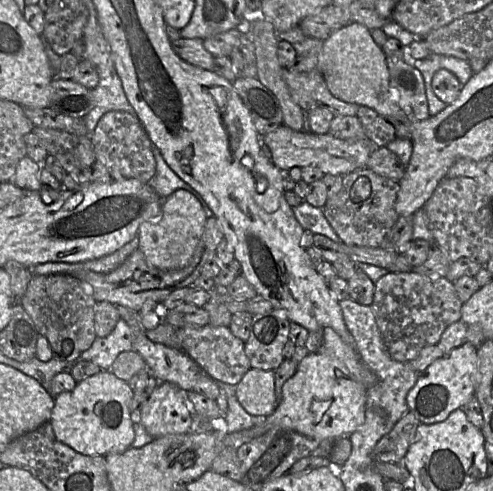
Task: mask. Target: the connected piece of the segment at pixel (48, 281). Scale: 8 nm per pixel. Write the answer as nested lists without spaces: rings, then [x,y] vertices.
[[[69,274],[33,275],[20,299],[21,306],[32,318],[37,331],[45,336],[53,357],[72,365],[95,341],[96,300],[89,287]]]

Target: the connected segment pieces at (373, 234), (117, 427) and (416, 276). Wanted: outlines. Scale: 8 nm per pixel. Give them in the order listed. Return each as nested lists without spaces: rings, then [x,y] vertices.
[[[367,167],[355,170],[343,177],[341,190],[327,199],[323,214],[343,243],[378,248],[399,219],[395,210],[399,188],[399,181],[378,175]]]
[[[101,371],[77,383],[72,391],[62,392],[56,396],[49,422],[56,438],[80,454],[88,456],[120,454],[131,447],[135,438],[131,419],[133,395],[127,382],[117,378],[111,371]]]
[[[411,271],[389,272],[375,282],[371,308],[388,354],[398,362],[407,363],[423,348],[437,345],[445,329],[461,320],[462,306],[453,282]]]

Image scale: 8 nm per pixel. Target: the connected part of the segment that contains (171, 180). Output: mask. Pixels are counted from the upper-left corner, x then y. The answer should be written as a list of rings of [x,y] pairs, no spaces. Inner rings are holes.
[[[152,144],[153,154],[156,161],[156,172],[150,185],[154,191],[162,198],[165,199],[176,190],[186,190],[193,194],[200,204],[202,205],[206,217],[210,218],[215,216],[209,206],[206,204],[201,195],[194,190],[190,185],[179,178],[175,172],[168,166],[164,160],[160,150]]]

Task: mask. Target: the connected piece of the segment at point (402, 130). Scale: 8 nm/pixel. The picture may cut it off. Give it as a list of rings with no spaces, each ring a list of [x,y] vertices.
[[[359,106],[356,117],[361,122],[367,137],[378,147],[386,147],[396,138],[412,141],[410,129],[393,117],[383,116],[367,106]]]

